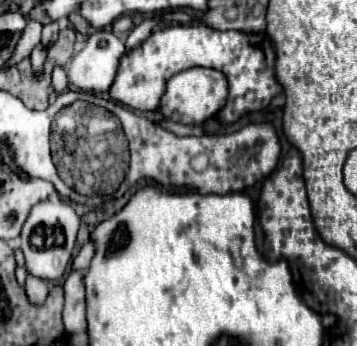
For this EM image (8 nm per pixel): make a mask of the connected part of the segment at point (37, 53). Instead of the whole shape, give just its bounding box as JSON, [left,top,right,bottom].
[31,44,47,78]

